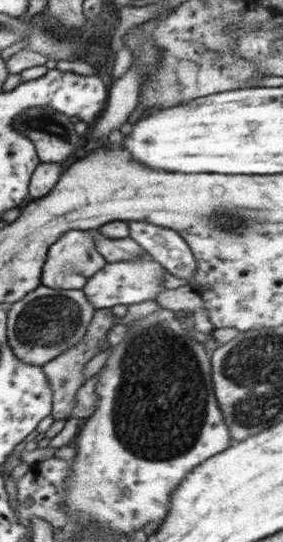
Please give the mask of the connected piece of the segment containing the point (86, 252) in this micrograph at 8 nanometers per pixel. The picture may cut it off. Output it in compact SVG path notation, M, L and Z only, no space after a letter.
M71 229L52 243L46 255L46 263L42 267L41 283L44 286L64 290L82 290L88 279L107 263L106 259L96 250L96 243L92 237L93 232L97 230Z

